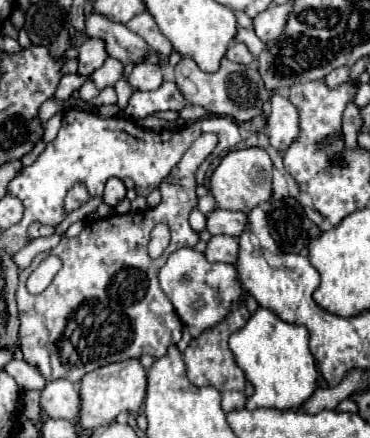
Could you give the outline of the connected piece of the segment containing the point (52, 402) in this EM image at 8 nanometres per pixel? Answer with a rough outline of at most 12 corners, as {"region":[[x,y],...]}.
{"region":[[47,382],[41,408],[49,418],[75,422],[81,412],[77,386]]}

